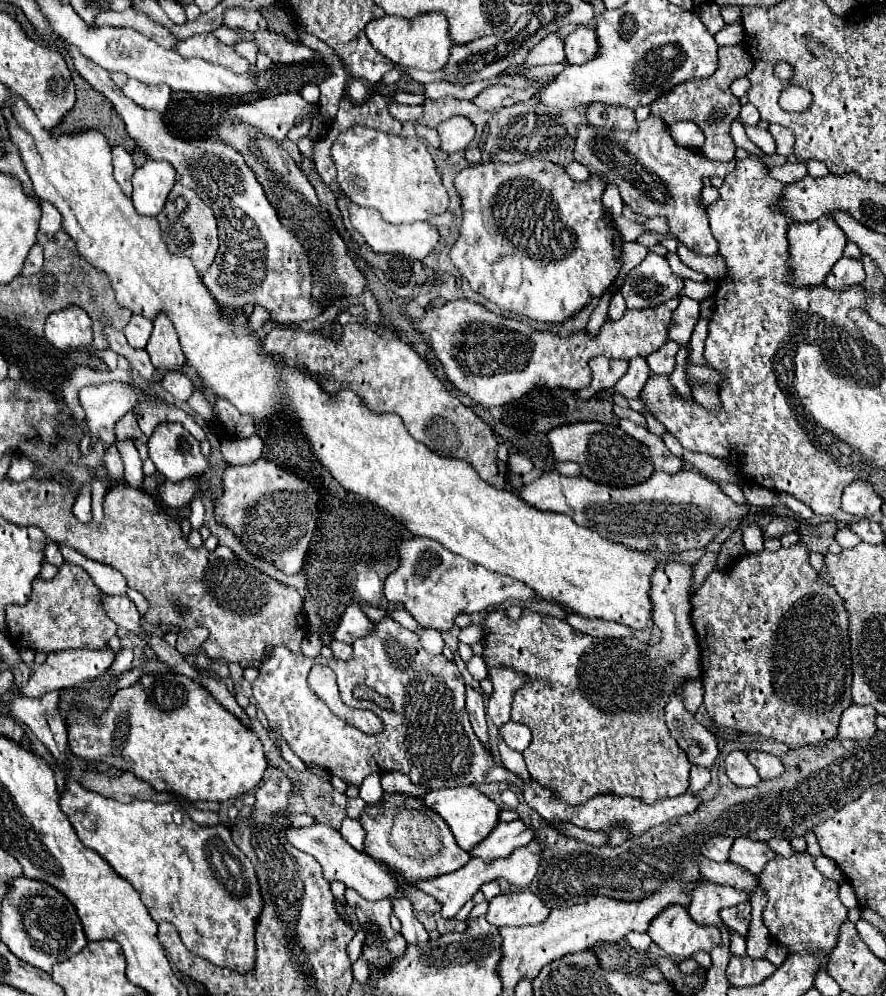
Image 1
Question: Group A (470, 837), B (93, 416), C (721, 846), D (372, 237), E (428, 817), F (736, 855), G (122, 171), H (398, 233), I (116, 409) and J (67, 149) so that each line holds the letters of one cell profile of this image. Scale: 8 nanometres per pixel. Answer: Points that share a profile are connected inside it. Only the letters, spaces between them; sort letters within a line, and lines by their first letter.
A
B I
C
D H
E
F
G
J

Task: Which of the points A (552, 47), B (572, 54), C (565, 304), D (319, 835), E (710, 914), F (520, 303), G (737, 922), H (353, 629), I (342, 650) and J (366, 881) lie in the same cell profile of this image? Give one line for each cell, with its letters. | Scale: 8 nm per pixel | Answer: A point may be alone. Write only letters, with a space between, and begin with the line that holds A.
A
B
C F
D J
E
G
H
I

